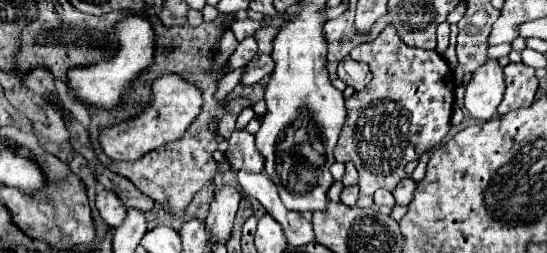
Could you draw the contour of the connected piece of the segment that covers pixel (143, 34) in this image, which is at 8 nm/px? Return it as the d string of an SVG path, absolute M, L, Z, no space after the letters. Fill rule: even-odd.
M129 16L125 18L121 24L115 26L117 32L117 40L121 42L121 50L117 52L115 58L99 62L95 66L89 68L73 68L69 70L69 88L73 90L73 94L91 106L97 108L113 108L121 104L121 94L125 90L129 90L131 80L145 70L151 62L153 62L153 28L149 24L147 18L139 18L139 16Z

